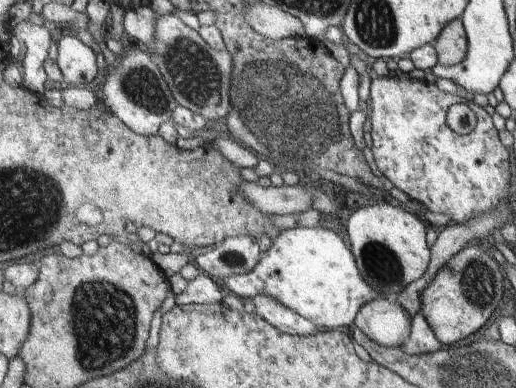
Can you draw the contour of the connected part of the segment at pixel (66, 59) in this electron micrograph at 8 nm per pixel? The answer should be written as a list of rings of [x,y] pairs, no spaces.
[[[75,34],[62,37],[57,44],[57,50],[55,61],[63,74],[64,84],[87,86],[97,78],[97,54]]]

